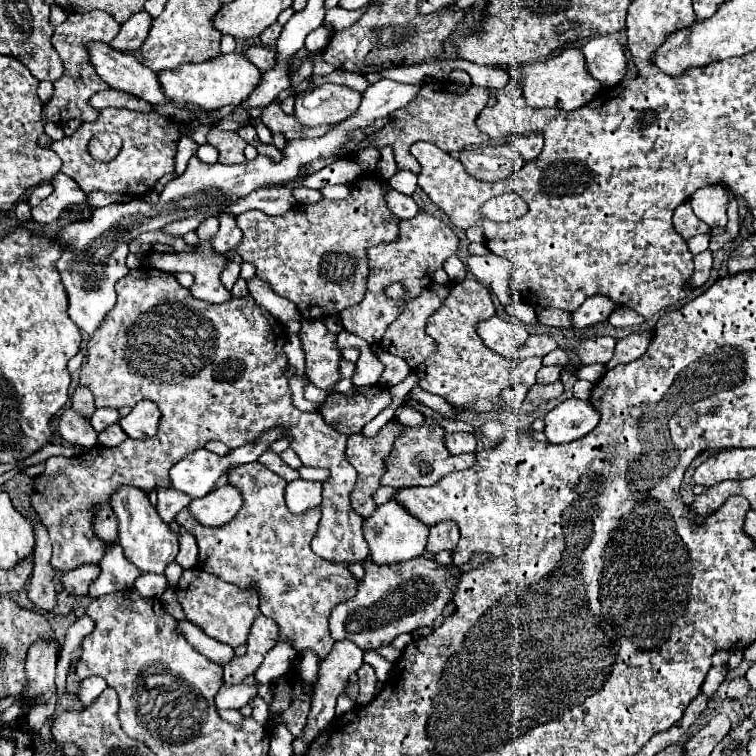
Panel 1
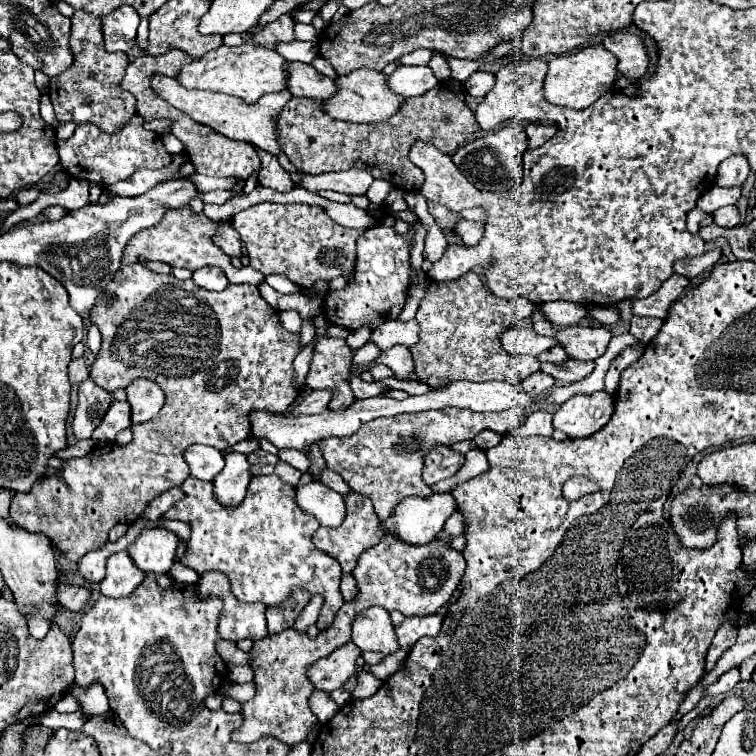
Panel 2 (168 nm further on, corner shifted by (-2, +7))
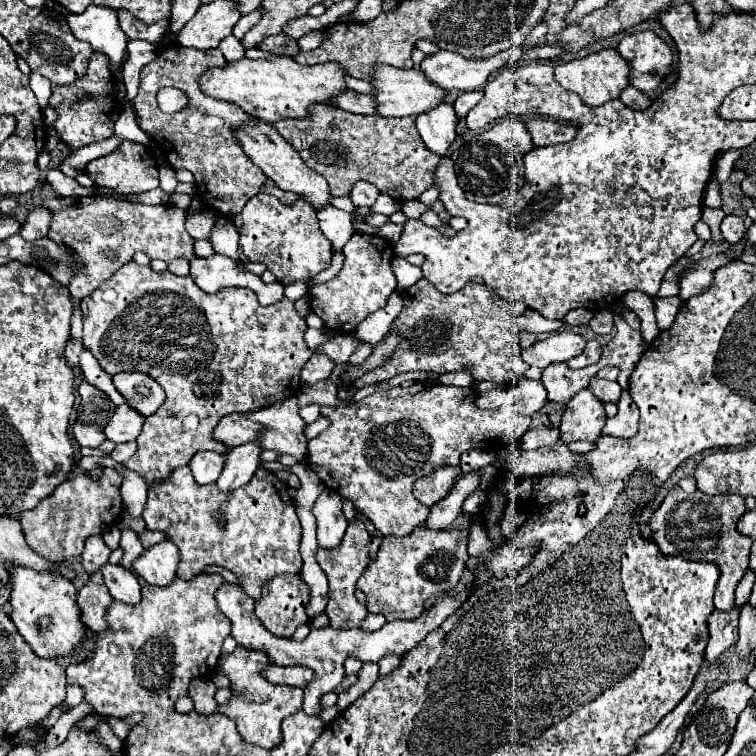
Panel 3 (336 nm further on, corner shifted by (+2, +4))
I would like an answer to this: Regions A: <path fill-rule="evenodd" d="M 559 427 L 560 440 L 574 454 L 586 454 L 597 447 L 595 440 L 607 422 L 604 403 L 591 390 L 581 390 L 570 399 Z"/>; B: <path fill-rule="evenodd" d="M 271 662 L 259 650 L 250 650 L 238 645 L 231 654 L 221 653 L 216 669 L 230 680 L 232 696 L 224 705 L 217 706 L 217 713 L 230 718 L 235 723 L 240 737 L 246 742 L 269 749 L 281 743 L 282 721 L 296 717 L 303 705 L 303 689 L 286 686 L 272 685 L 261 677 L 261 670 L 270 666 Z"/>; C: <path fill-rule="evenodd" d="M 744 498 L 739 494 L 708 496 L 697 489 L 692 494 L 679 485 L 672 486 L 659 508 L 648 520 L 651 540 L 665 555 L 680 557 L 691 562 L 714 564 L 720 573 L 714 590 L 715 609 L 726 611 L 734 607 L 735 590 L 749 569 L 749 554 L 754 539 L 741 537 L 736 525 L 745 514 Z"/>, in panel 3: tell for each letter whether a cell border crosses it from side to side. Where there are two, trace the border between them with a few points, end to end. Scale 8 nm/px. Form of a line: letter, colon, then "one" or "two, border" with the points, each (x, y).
A: two, border (594, 441), (574, 439), (566, 444)
B: one
C: one

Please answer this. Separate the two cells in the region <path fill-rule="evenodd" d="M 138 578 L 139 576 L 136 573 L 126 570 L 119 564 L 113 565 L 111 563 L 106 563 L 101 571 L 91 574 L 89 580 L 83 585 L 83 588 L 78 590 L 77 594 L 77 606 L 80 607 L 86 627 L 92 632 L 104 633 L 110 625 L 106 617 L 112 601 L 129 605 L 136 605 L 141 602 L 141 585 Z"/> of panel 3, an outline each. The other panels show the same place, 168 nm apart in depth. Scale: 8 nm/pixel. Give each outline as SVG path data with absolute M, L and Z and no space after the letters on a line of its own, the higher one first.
M106 563L101 573L113 601L129 605L136 605L142 601L141 585L136 573L111 563Z
M101 571L91 574L83 586L78 590L77 606L80 607L84 624L92 632L104 633L110 625L106 617L113 599Z

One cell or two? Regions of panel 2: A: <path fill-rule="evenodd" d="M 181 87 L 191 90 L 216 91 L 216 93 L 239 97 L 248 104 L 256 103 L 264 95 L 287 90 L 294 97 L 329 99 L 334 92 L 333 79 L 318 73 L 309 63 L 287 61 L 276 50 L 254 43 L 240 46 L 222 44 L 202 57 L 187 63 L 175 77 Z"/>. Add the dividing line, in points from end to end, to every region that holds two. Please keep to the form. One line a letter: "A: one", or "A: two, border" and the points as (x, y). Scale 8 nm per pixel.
A: two, border (287, 61), (283, 64), (284, 85), (287, 89)

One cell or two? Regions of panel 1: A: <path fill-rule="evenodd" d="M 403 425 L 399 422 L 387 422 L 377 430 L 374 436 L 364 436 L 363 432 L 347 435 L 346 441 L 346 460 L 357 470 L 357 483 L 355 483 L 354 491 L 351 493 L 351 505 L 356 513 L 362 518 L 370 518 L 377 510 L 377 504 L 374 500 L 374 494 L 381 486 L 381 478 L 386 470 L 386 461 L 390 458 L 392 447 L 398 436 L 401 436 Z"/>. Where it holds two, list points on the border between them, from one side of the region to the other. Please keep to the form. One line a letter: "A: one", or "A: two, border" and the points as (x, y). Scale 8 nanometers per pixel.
A: one

